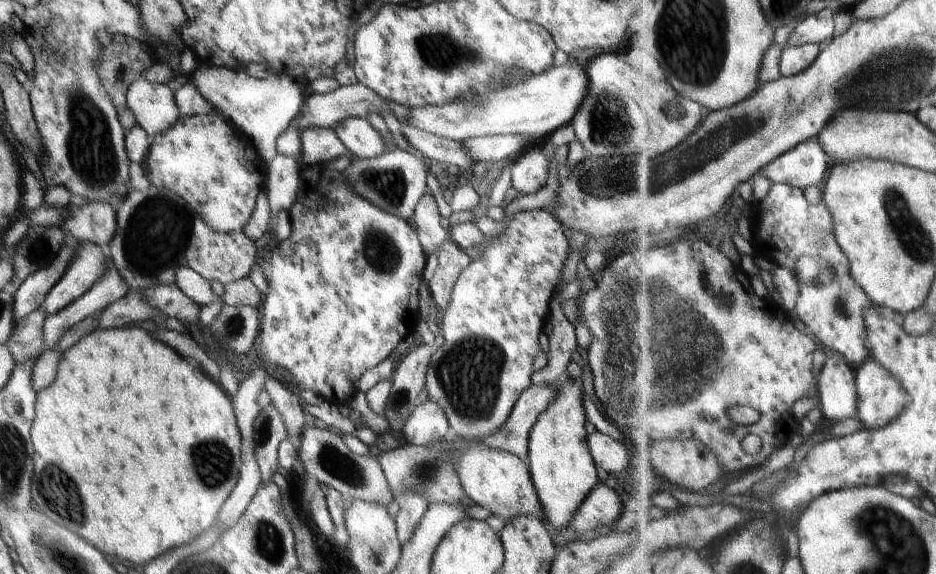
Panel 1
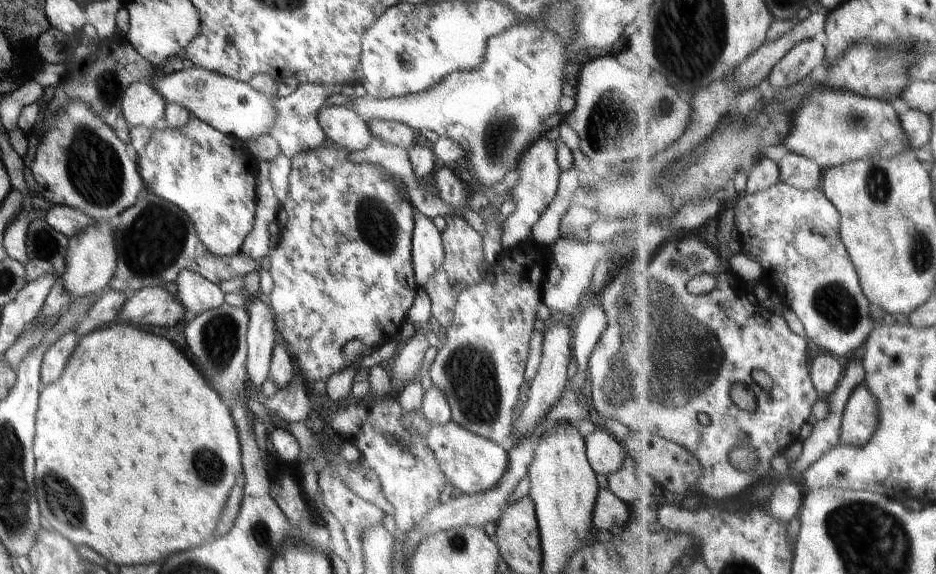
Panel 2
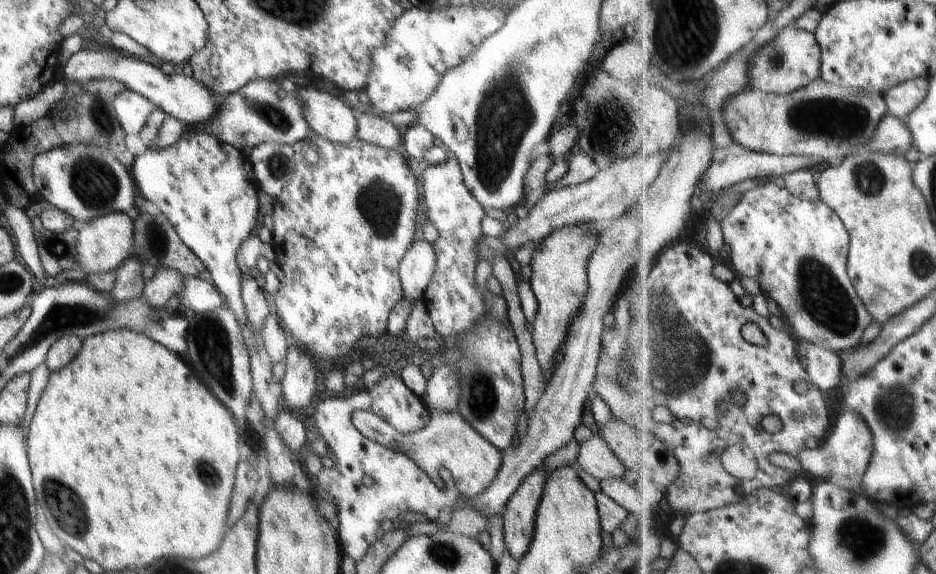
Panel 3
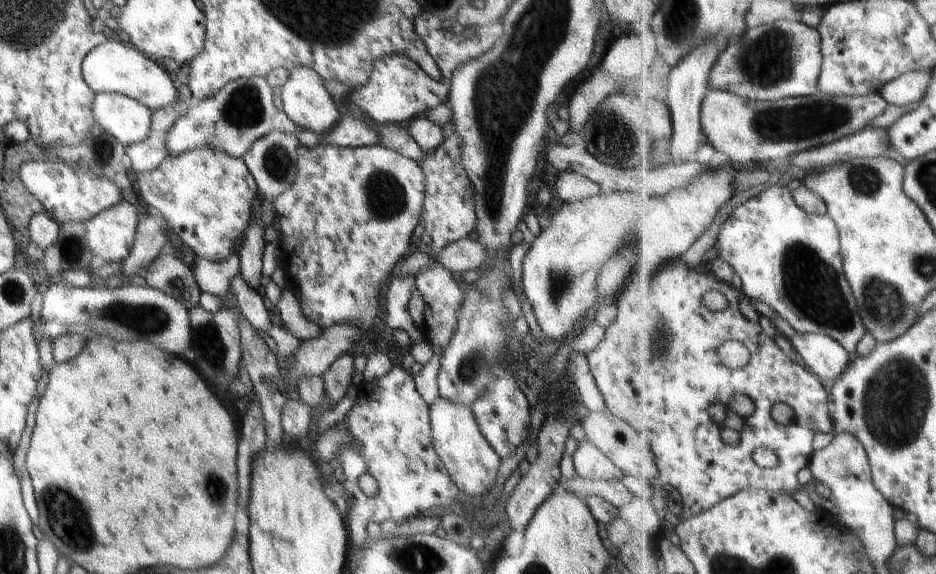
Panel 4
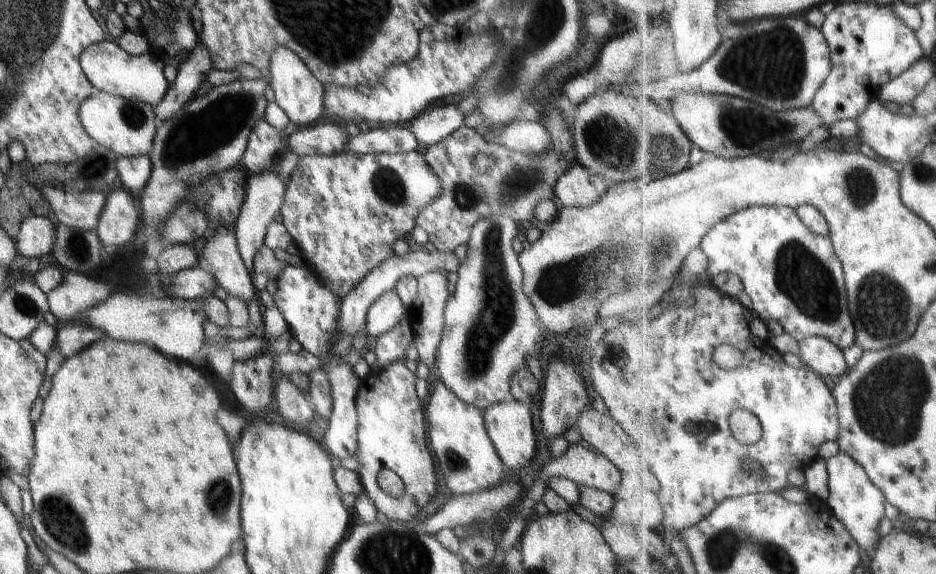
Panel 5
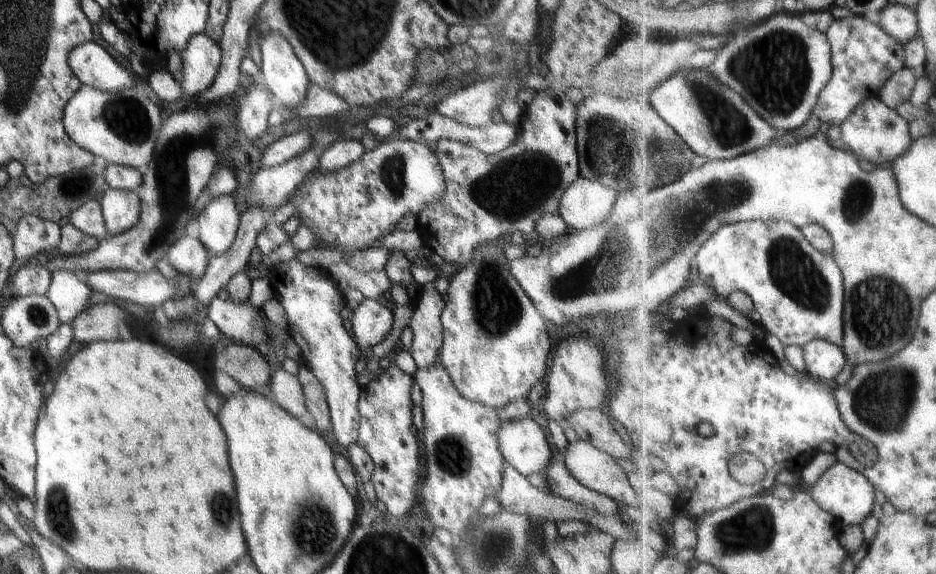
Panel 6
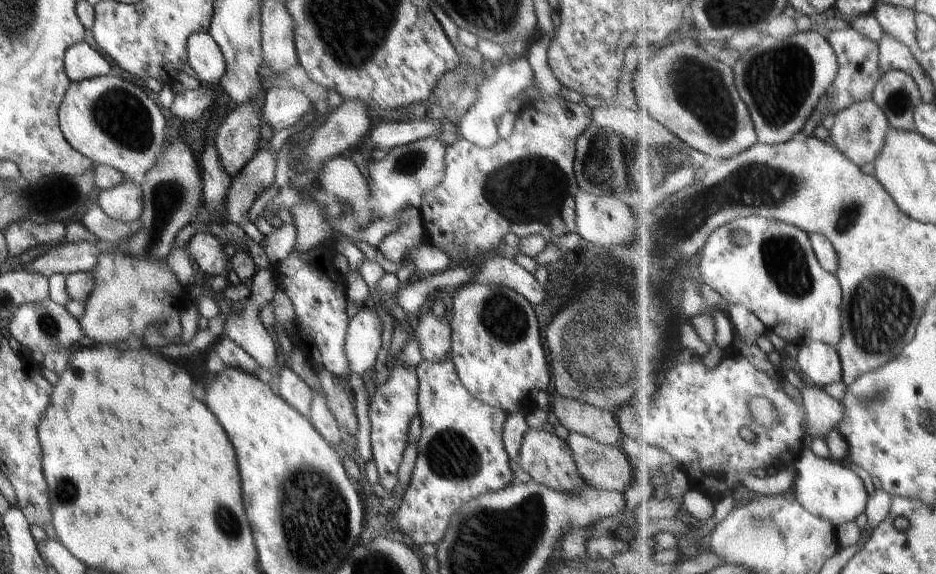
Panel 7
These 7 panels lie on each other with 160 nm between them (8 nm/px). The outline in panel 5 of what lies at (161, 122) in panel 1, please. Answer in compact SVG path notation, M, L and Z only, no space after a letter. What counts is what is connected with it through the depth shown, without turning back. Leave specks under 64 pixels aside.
M98 91L80 103L79 121L84 132L102 149L110 149L118 158L148 156L157 131L154 126L155 108L139 100L110 96Z

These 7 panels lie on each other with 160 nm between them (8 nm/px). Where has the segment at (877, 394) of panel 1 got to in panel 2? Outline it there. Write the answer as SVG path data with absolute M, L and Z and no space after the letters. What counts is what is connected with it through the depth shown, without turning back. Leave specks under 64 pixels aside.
M867 384L851 396L842 427L841 443L865 447L875 437L881 421L881 406Z

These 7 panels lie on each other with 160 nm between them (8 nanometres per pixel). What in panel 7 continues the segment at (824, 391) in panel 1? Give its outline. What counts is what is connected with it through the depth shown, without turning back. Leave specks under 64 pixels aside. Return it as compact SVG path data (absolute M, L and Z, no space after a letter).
M822 341L807 342L796 358L797 369L810 384L819 387L842 382L843 360L839 350Z

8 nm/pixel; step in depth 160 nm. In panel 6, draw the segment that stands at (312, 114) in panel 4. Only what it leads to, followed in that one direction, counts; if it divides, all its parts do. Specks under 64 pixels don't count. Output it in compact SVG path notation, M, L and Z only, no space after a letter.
M270 31L267 34L264 33L259 46L262 54L262 77L260 79L262 79L268 90L273 94L274 100L280 102L288 111L293 112L305 99L308 85L311 83L308 80L302 63L298 60L292 46L290 46L290 43L281 32Z

